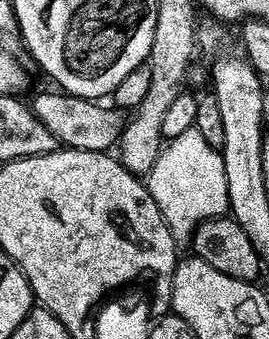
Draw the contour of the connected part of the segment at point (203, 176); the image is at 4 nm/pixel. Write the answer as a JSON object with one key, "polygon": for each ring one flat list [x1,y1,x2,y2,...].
{"polygon":[[195,127,190,131,182,131,182,135,171,138,161,148,152,170,146,176,146,184,177,243,191,242,193,233,203,221,228,213,226,171,222,155,220,150,206,143,206,138]]}

